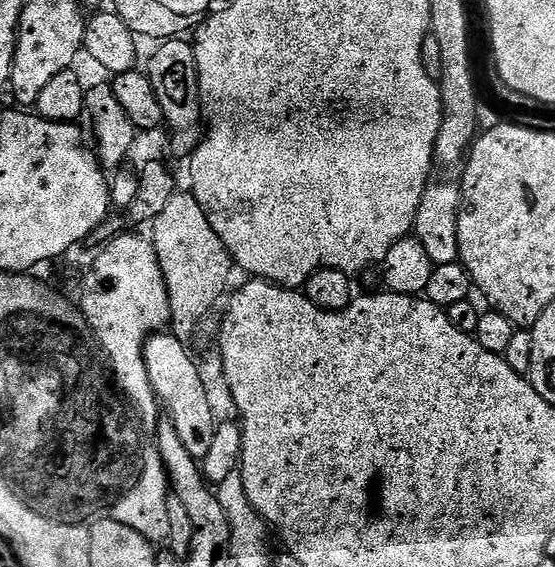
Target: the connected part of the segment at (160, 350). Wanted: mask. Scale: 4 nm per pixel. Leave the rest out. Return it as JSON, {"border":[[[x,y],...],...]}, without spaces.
{"border":[[[160,331],[147,338],[147,346],[143,349],[145,367],[149,371],[151,386],[166,416],[177,427],[177,439],[189,455],[202,459],[209,455],[213,439],[217,435],[217,418],[211,406],[211,393],[203,382],[203,373],[197,362],[182,340],[171,331]]]}

